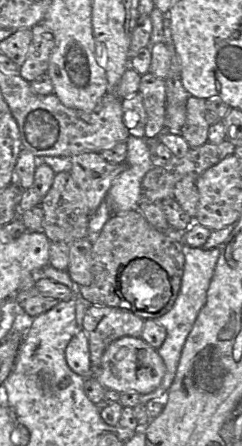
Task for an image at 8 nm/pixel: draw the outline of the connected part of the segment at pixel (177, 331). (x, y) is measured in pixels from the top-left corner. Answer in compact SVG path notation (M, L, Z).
M183 245L182 253L185 258L185 263L178 297L173 307L167 313L160 316L159 318L150 319L164 327L167 332L165 341L157 350L166 366L166 373L162 379L161 384L156 390L149 394L140 395L140 399L143 401L148 400L149 402L151 399L161 401L161 403L163 403L163 408L165 406L165 397L176 376L182 349L186 342L187 336L192 330L200 310L207 302L207 291L214 275L215 267L220 255L220 248L215 247L206 250L202 247L193 248L188 245Z

